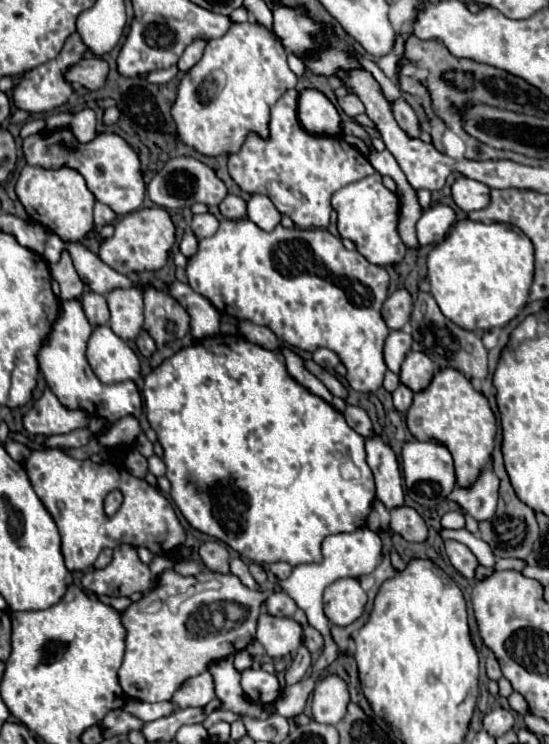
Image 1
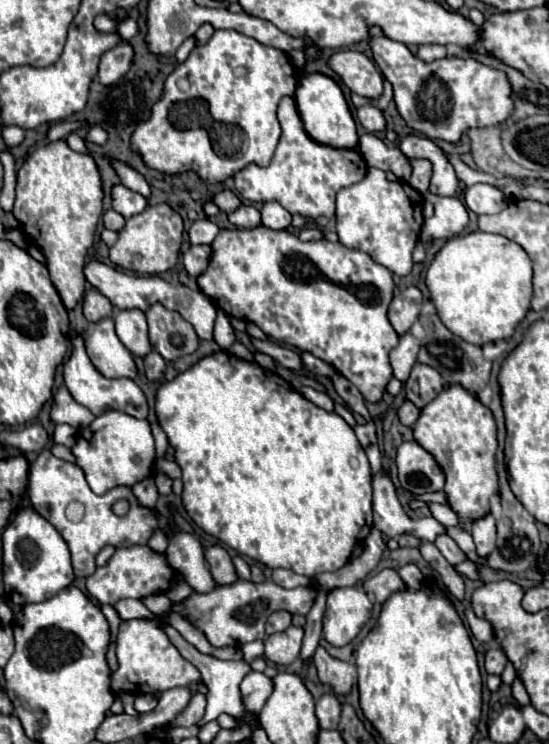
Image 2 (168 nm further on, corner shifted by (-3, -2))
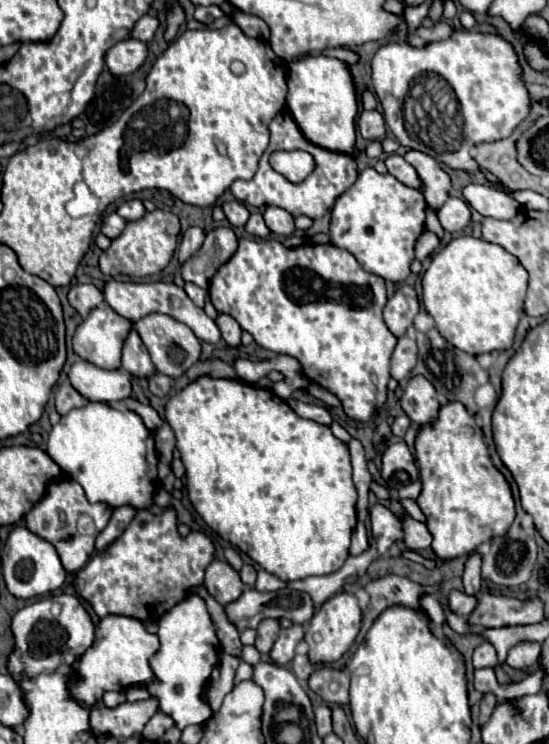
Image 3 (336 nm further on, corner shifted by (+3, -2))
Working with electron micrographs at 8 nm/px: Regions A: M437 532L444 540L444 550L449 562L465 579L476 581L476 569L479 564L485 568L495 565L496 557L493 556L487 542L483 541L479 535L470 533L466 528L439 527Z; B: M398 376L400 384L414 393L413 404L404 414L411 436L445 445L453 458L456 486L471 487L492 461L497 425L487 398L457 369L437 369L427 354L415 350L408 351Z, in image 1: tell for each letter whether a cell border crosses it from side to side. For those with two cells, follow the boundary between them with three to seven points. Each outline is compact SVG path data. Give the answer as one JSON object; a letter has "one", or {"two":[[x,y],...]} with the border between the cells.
{"A":{"two":[[444,540],[453,538],[462,542],[480,563]]},"B":{"two":[[437,369],[433,373],[430,382],[422,390],[414,394]]}}

